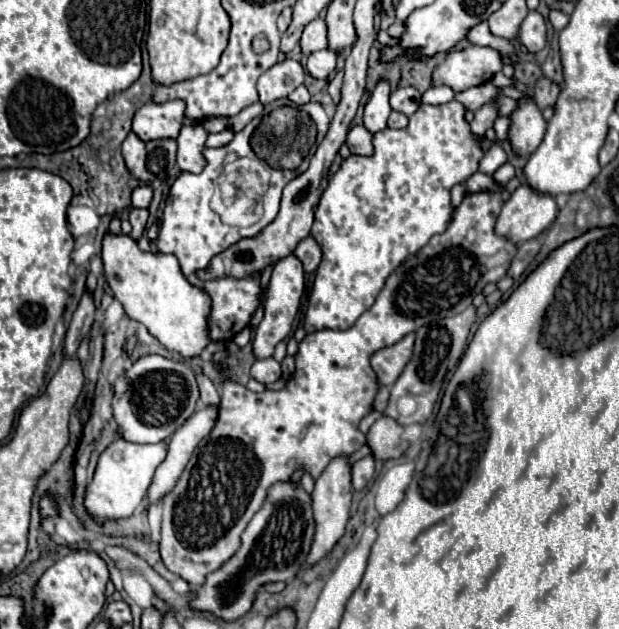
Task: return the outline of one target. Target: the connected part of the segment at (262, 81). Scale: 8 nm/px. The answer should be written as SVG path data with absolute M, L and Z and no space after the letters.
M285 59L285 61L273 65L257 81L259 101L263 105L269 105L281 97L287 97L293 89L303 85L303 79L305 79L303 67L293 59Z

